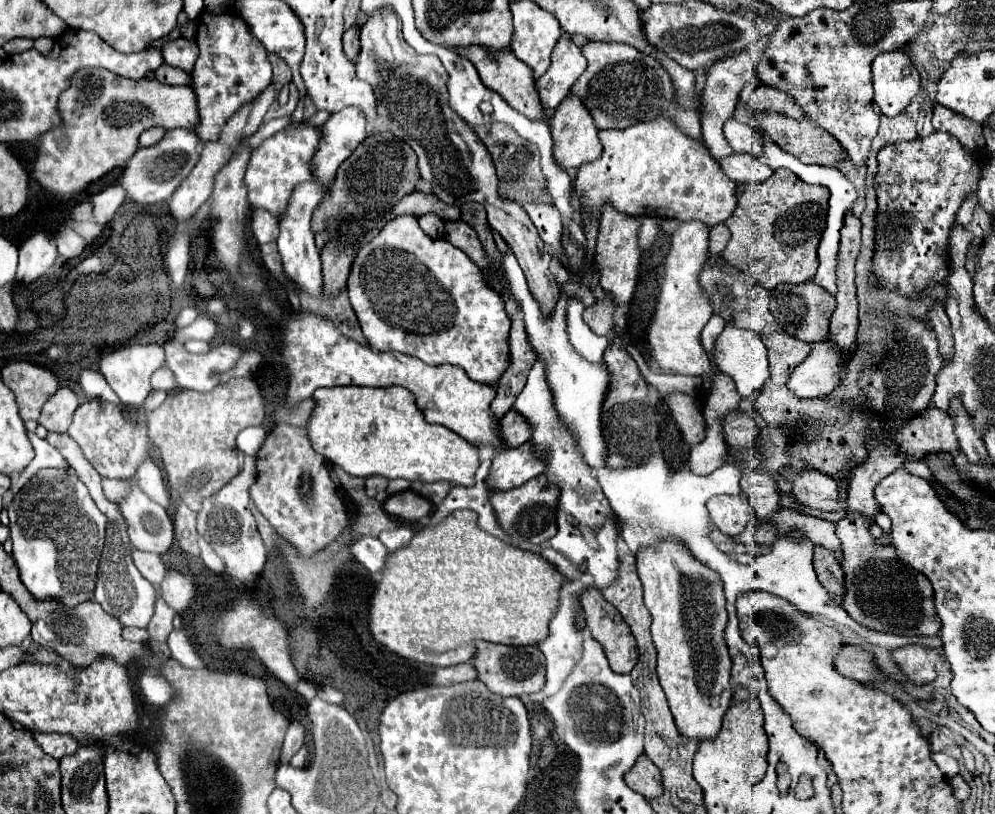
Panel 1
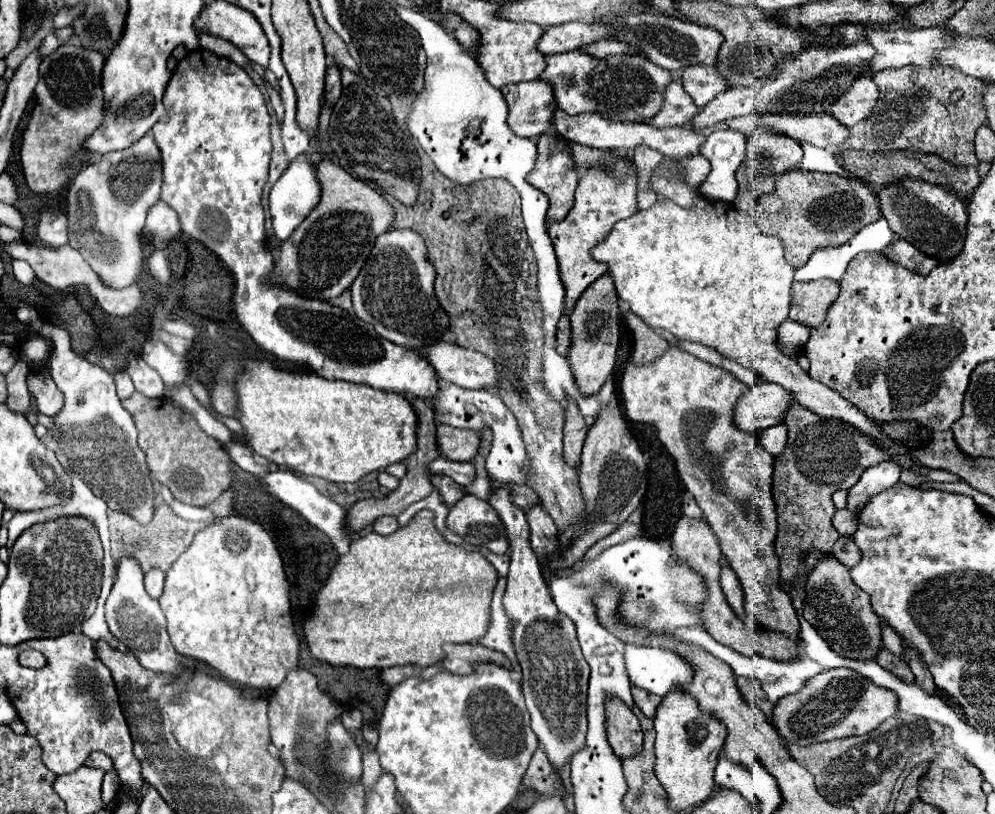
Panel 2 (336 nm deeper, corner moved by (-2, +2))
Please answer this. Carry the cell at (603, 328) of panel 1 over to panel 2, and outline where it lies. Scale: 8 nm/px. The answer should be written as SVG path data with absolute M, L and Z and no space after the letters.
M564 315L558 325L558 353L568 355L570 345L572 345L572 325L570 325L570 317Z

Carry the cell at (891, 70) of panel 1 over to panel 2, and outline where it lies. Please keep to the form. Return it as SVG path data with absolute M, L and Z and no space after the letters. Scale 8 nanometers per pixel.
M872 75L860 77L852 83L852 87L832 105L832 115L846 127L860 123L872 113L878 99L878 85Z

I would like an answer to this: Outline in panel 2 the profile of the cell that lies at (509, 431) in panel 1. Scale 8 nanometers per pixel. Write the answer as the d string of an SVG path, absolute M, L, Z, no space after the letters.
M438 425L440 455L452 461L472 461L480 449L480 435L472 429Z

